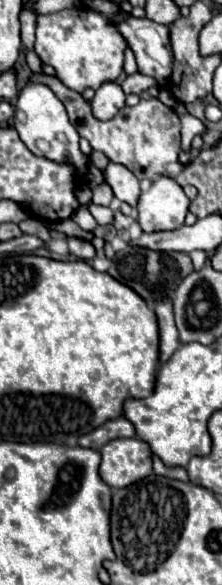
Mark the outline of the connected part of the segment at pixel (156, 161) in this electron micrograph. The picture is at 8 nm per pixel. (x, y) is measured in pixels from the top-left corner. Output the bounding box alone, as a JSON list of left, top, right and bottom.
[31,74,181,180]

